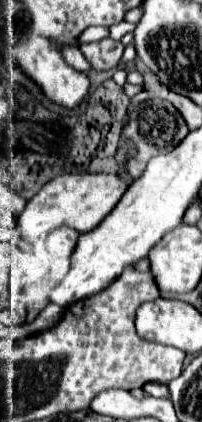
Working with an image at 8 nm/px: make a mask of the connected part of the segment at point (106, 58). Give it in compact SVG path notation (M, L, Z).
M103 38L99 42L81 44L81 52L93 70L103 72L103 70L111 70L119 64L119 60L123 56L123 44L119 40Z

